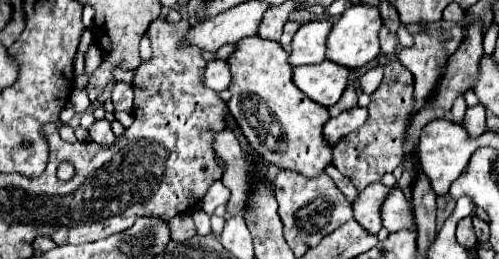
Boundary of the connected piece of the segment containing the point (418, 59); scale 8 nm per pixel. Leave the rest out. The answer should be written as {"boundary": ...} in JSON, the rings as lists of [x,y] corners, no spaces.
{"boundary":[[[436,22],[428,26],[426,34],[418,34],[414,36],[414,46],[412,48],[402,48],[396,50],[396,44],[392,42],[392,34],[388,32],[386,26],[382,26],[380,30],[380,46],[382,52],[386,54],[396,54],[396,58],[414,74],[414,110],[410,112],[410,118],[422,110],[422,106],[426,106],[426,98],[430,98],[430,94],[434,94],[434,90],[438,88],[438,78],[442,78],[442,70],[446,68],[446,62],[450,60],[450,54],[454,54],[454,50],[458,50],[460,42],[462,42],[462,28],[460,24],[454,22]]]}

